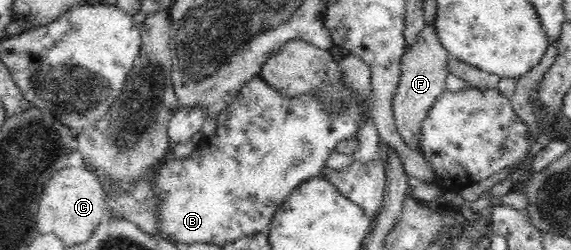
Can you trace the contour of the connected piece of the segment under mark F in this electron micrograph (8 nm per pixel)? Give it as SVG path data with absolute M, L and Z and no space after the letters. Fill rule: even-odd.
M426 25L407 48L402 58L400 80L392 99L392 112L397 131L410 149L419 150L421 126L434 102L446 92L449 52L442 46L436 27Z

